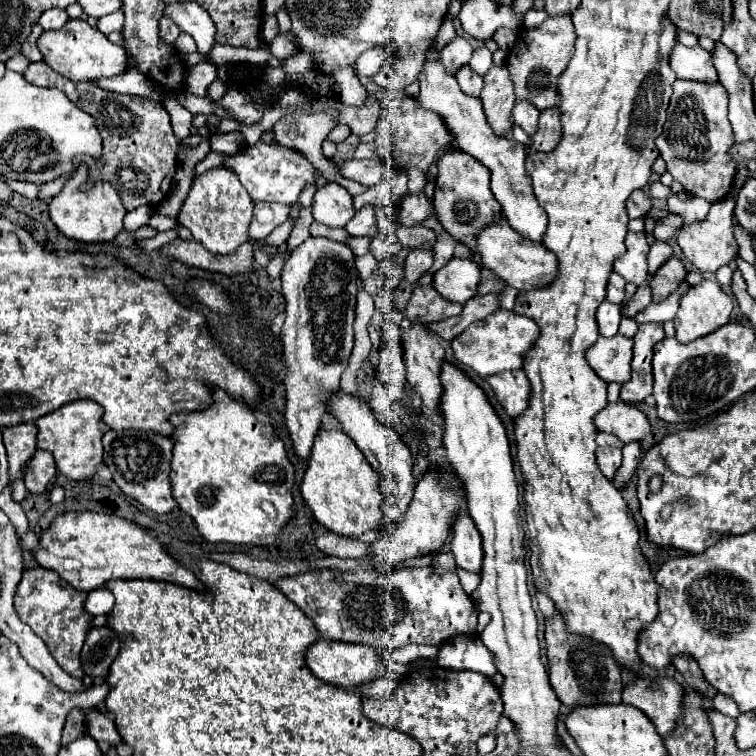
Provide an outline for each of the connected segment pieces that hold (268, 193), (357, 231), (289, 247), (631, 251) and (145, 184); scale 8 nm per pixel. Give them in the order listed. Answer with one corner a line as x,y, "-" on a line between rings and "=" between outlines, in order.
258,141
256,145
246,147
236,155
228,155
220,167
234,171
254,201
266,201
266,203
292,205
298,201
302,189
306,185
316,185
316,179
320,177
320,171
312,163
308,163
304,153
264,141
=
365,205
345,227
351,236
367,236
373,238
377,234
376,217
372,205
=
310,207
306,209
306,211
302,211
300,213
300,219
296,221
296,225
294,225
294,229
292,229
292,235
290,235
290,239
288,239
288,243
286,243
286,251
288,253
292,253
300,243
304,243
308,237
310,237
310,233
308,233
308,227
312,225
312,211
310,211
=
632,233
624,237
626,253
620,255
614,263
614,271
624,277
628,283
634,285
644,285
648,279
648,265
646,265
646,255
650,251
650,245
646,241
644,233
=
42,61
28,65
24,77
38,87
56,87
64,91
74,105
96,119
96,127
102,137
102,157
88,159
92,175
90,179
110,181
118,191
126,211
134,211
140,205
158,207
164,201
176,173
178,139
172,133
170,115
166,113
162,103
144,97
104,91
94,81
74,83
52,71

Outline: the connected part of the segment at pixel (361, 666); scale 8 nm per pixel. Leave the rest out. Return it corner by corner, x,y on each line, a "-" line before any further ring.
318,639
314,645
310,645
310,649
306,651
306,665
314,673
314,677
318,677
320,681
336,685
336,687
344,687
344,689
352,689
360,683
378,679
386,667
382,657
368,645
326,641
326,639

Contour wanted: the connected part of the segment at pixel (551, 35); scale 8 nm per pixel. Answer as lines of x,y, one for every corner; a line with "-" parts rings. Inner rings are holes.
570,15
548,17
540,27
522,31
520,37
516,39
516,45
508,53
508,65
518,97
532,101
538,111
546,107
556,107
558,105
556,79
568,65
572,51
574,51
574,27

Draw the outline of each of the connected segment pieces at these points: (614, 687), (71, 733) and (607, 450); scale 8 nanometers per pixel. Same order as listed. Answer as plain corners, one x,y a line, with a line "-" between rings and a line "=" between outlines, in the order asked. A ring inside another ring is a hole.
558,611
554,617
546,619
544,637
548,649
550,685
564,707
620,703
622,697
620,665
616,663
612,651
604,643
598,643
596,639
588,639
586,635
568,633
564,617
=
72,709
68,713
64,731
62,731
62,747
66,747
70,741
78,739
84,735
84,713
82,709
=
598,447
596,449
596,463
598,463
600,471
604,473
604,477
608,477
612,481
616,471
620,469
620,463
622,463
622,449
618,449
618,447

